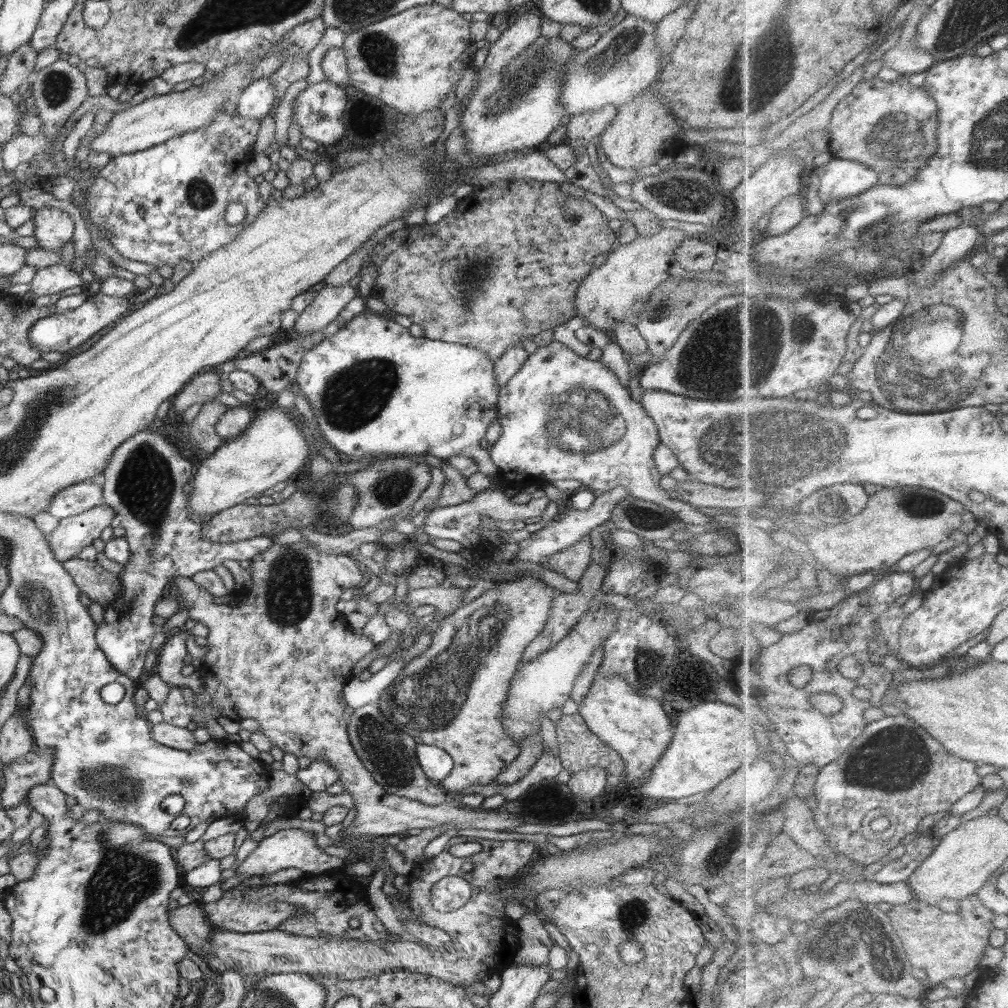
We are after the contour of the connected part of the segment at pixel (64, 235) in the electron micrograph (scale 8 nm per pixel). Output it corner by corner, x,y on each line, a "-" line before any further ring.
43,207
34,212
34,239
46,251
60,251
72,240
75,223
72,216
62,209

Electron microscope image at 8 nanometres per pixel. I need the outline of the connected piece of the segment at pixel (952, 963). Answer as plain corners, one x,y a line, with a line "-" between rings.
979,895
969,896
960,904
961,908
956,913
944,912
938,905
916,898
912,902
895,905
889,911
913,966
928,973
929,986
945,984
954,978
966,979
982,968
982,958
988,946
992,946
990,938
996,928
994,920
998,913
988,908

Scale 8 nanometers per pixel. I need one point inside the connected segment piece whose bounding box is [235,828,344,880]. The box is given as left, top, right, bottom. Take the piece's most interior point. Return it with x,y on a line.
288,848

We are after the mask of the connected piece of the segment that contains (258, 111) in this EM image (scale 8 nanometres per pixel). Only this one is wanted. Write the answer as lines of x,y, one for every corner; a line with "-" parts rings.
271,78
255,80
243,91
236,111
242,117
262,119
276,103
277,89

